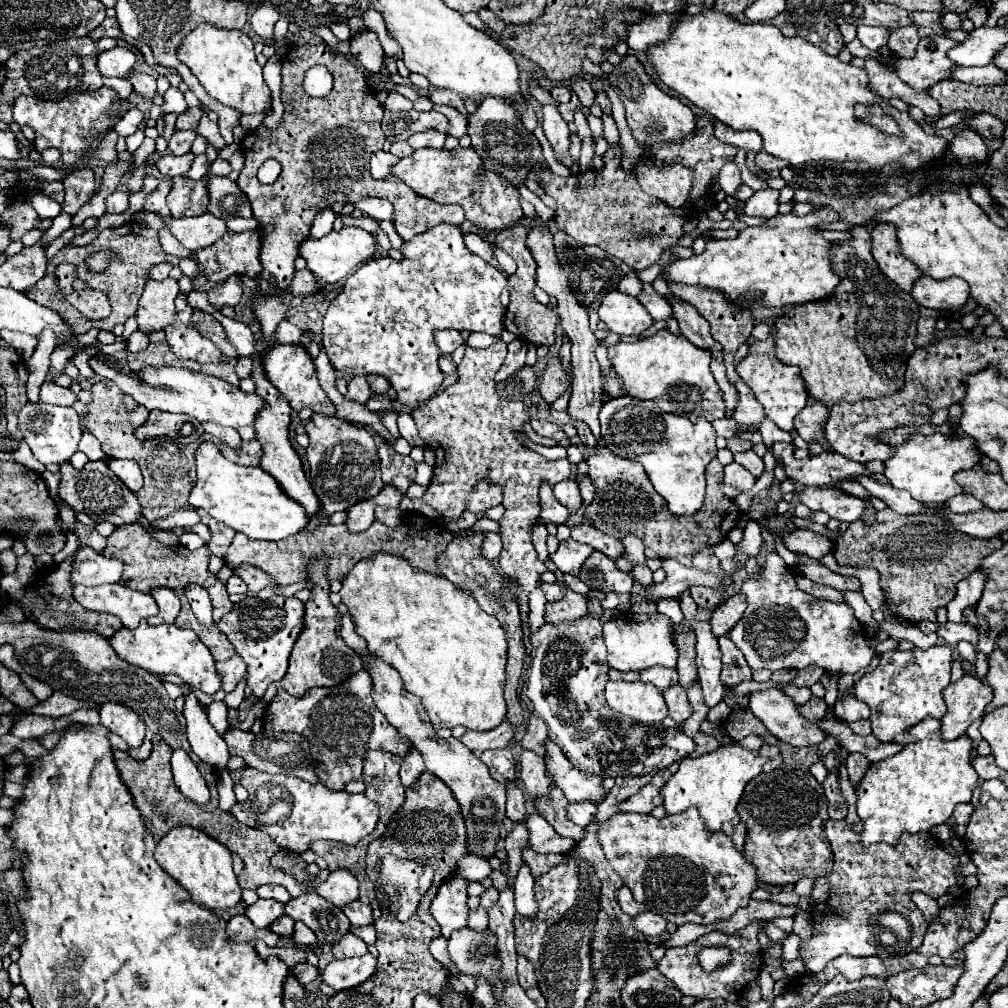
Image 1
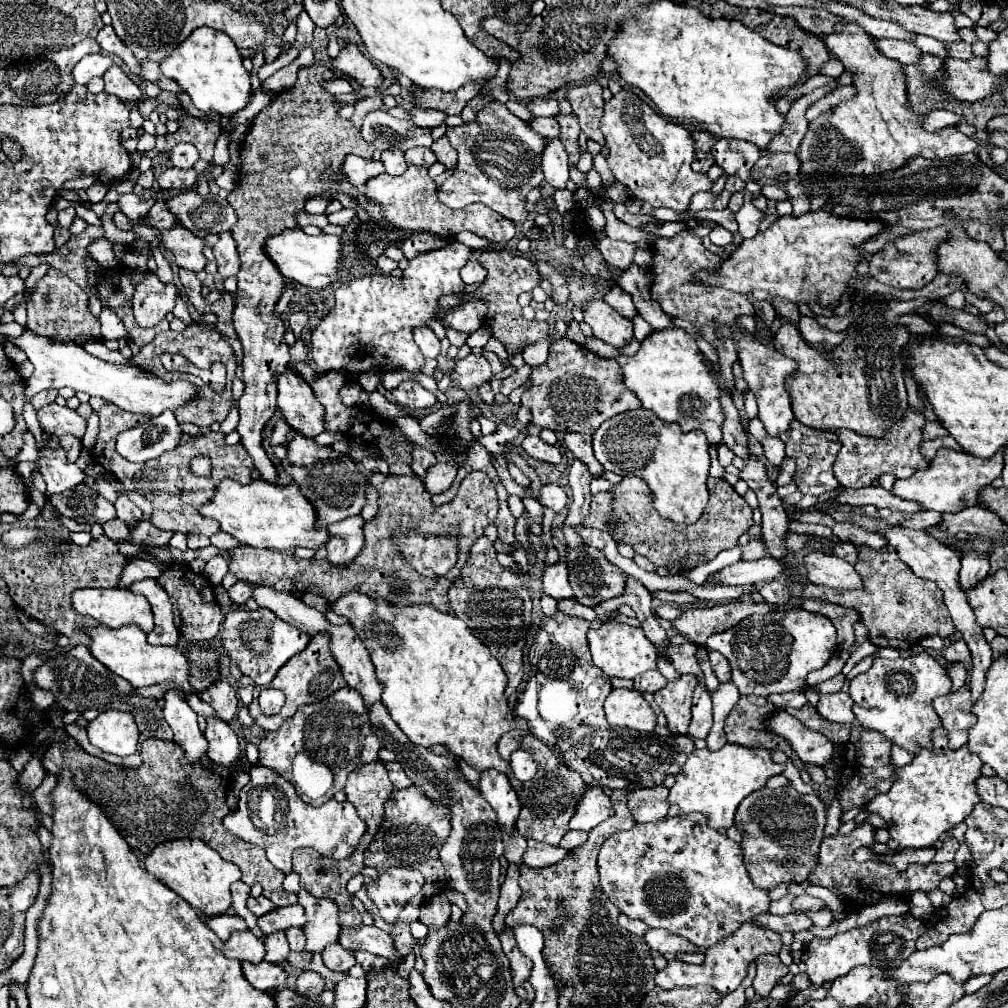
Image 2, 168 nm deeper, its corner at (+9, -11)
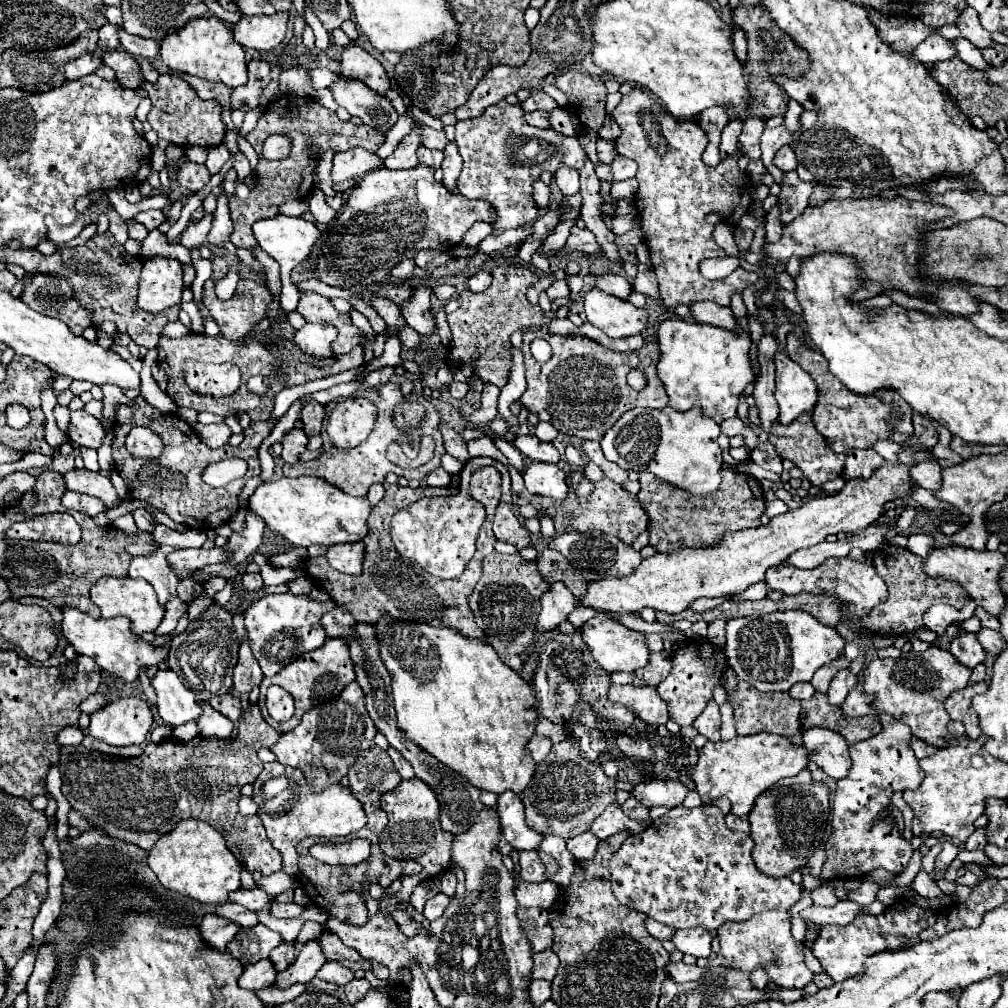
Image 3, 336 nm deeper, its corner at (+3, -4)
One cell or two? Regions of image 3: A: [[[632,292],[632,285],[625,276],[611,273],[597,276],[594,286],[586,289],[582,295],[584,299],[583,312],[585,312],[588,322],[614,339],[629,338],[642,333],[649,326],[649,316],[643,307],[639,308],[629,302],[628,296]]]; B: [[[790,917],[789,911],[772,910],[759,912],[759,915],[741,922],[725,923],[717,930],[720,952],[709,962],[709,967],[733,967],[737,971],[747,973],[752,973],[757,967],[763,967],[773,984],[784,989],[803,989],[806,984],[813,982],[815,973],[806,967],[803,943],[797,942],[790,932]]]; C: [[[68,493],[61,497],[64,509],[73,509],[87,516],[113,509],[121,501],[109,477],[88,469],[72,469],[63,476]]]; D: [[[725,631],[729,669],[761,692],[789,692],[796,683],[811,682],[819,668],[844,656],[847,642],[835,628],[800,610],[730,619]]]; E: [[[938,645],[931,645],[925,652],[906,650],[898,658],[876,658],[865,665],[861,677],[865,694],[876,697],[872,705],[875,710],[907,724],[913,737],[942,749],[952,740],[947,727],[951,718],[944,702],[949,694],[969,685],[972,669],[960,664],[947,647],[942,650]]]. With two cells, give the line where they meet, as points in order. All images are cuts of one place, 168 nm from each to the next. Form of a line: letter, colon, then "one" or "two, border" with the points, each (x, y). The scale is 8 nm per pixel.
A: two, border (592, 287), (597, 287), (621, 299), (627, 299)
B: one
C: two, border (68, 492), (73, 490), (94, 495), (107, 509)
D: one
E: one

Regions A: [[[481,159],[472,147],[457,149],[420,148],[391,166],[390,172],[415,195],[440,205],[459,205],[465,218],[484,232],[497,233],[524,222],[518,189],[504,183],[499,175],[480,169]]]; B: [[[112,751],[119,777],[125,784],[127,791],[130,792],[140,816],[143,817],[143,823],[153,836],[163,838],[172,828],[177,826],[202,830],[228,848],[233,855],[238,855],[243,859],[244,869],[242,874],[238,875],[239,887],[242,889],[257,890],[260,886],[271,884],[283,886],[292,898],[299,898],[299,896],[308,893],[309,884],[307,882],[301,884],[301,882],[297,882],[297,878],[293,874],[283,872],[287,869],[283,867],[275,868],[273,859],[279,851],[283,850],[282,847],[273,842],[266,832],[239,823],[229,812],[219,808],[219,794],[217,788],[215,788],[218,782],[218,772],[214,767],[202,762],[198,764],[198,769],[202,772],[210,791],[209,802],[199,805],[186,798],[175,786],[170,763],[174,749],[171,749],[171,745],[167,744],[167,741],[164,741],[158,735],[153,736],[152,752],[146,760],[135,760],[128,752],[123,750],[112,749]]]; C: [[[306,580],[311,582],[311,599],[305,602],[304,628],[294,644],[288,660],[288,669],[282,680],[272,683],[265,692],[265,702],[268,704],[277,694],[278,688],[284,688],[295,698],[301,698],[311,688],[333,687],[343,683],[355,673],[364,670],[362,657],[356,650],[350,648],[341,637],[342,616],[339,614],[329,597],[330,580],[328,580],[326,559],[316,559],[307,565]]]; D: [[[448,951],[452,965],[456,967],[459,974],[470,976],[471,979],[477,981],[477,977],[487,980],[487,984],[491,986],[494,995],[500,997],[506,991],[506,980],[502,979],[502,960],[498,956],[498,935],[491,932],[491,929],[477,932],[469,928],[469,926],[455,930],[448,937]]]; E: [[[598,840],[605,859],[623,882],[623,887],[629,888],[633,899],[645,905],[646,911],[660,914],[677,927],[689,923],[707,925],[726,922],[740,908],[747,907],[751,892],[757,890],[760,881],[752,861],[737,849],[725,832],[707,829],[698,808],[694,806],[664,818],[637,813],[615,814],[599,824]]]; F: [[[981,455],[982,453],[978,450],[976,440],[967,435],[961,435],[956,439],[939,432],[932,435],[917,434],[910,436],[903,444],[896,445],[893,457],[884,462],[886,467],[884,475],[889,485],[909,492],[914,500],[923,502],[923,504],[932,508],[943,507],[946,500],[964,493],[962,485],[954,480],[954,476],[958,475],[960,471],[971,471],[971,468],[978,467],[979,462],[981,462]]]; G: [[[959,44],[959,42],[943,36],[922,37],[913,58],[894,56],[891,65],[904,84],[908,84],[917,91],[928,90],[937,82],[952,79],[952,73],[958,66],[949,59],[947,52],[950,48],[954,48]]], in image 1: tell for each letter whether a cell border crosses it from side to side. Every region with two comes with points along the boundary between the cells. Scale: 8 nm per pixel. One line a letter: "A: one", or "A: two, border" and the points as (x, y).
A: one
B: one
C: one
D: one
E: one
F: one
G: one

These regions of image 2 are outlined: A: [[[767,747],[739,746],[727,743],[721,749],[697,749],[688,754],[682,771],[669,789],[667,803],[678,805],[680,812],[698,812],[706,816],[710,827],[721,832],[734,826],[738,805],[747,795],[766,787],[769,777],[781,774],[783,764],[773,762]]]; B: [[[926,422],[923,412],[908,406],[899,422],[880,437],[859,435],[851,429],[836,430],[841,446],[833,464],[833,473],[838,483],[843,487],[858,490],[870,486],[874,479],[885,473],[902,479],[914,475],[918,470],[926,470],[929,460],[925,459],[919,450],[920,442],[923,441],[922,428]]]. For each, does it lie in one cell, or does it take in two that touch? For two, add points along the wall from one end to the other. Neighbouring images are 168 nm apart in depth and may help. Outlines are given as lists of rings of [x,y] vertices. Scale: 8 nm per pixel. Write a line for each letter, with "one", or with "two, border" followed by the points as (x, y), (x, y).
A: one
B: one

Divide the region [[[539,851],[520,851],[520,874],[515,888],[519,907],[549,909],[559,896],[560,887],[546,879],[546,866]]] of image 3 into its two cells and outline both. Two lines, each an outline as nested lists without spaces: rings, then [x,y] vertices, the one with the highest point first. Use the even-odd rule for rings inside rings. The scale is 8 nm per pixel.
[[[520,851],[520,874],[518,879],[522,879],[530,883],[545,882],[546,866],[544,861],[539,857],[539,851]]]
[[[518,879],[515,888],[515,898],[519,907],[541,907],[549,909],[559,896],[560,887],[551,879],[541,883],[530,883]]]

